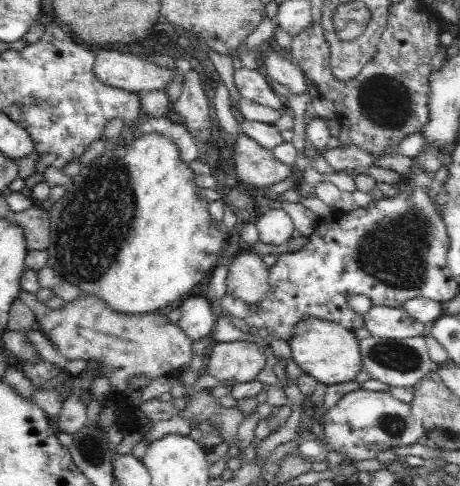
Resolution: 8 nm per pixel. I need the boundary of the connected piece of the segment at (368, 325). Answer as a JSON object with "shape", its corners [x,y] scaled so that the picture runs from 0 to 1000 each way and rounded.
{"shape":[[[807,630],[787,650],[789,673],[811,693],[835,698],[883,698],[922,691],[933,671],[904,660],[874,632]]]}

